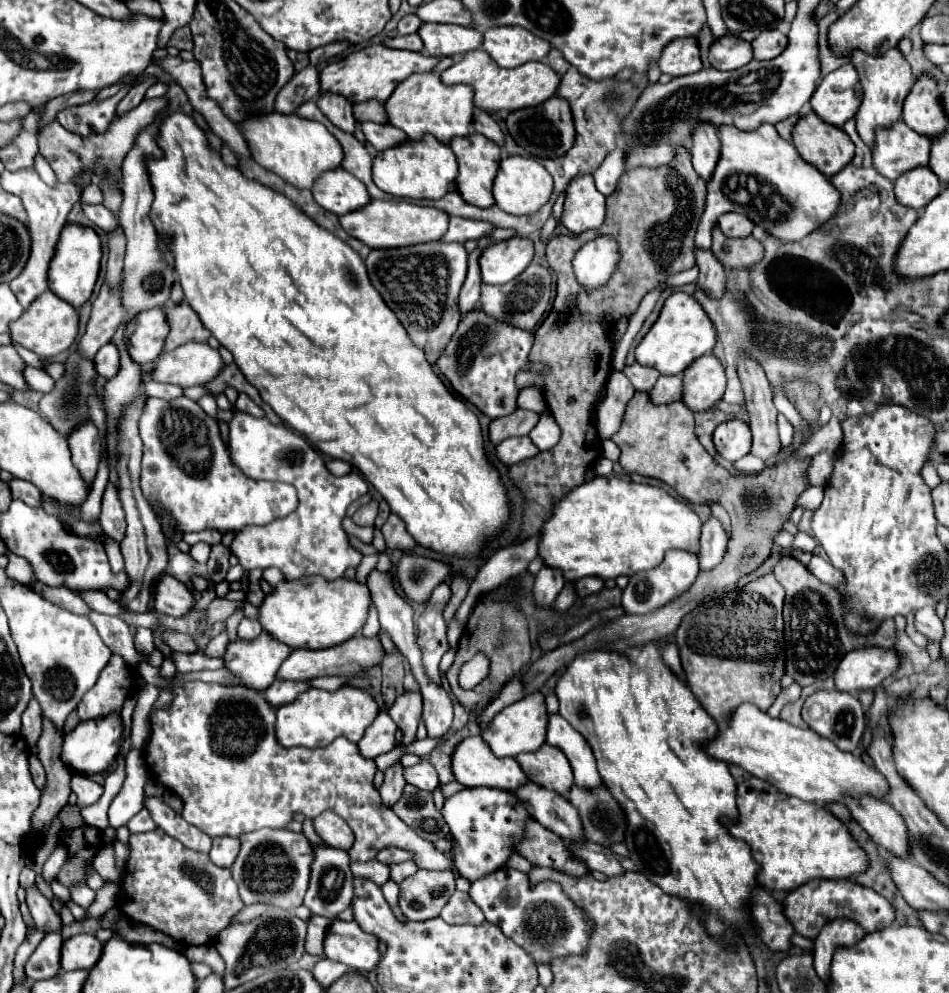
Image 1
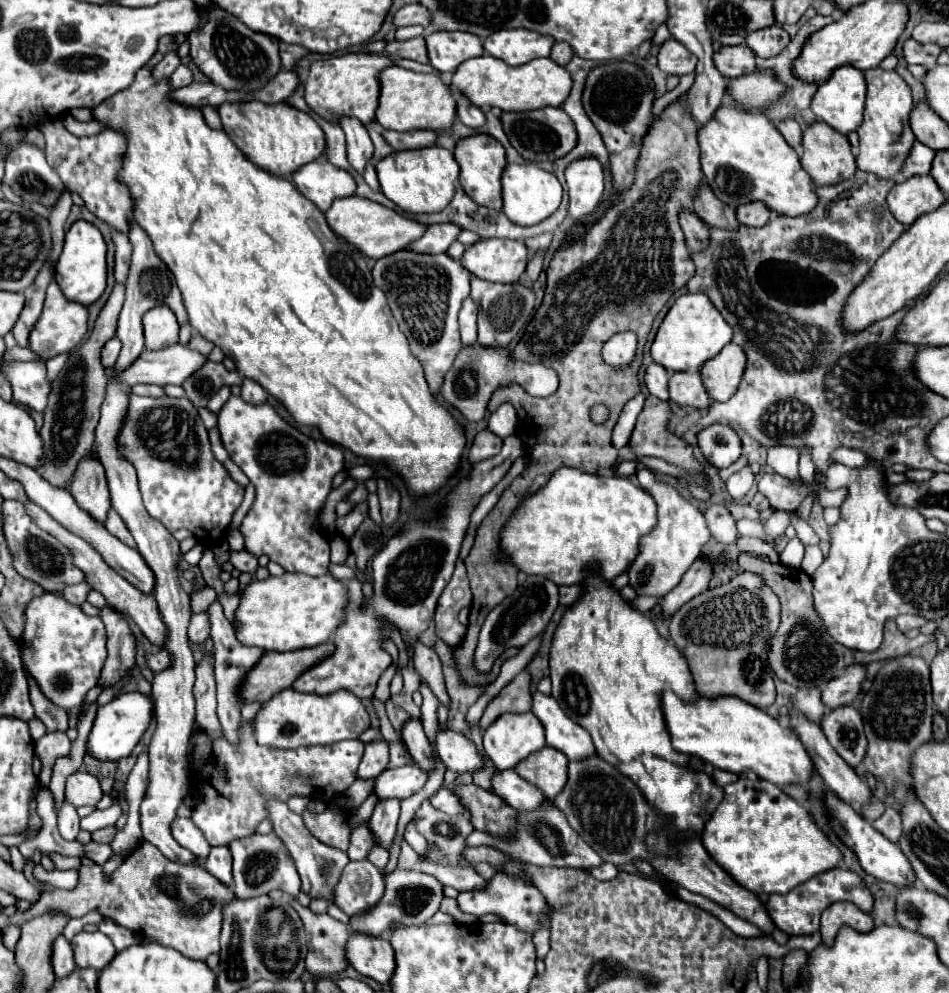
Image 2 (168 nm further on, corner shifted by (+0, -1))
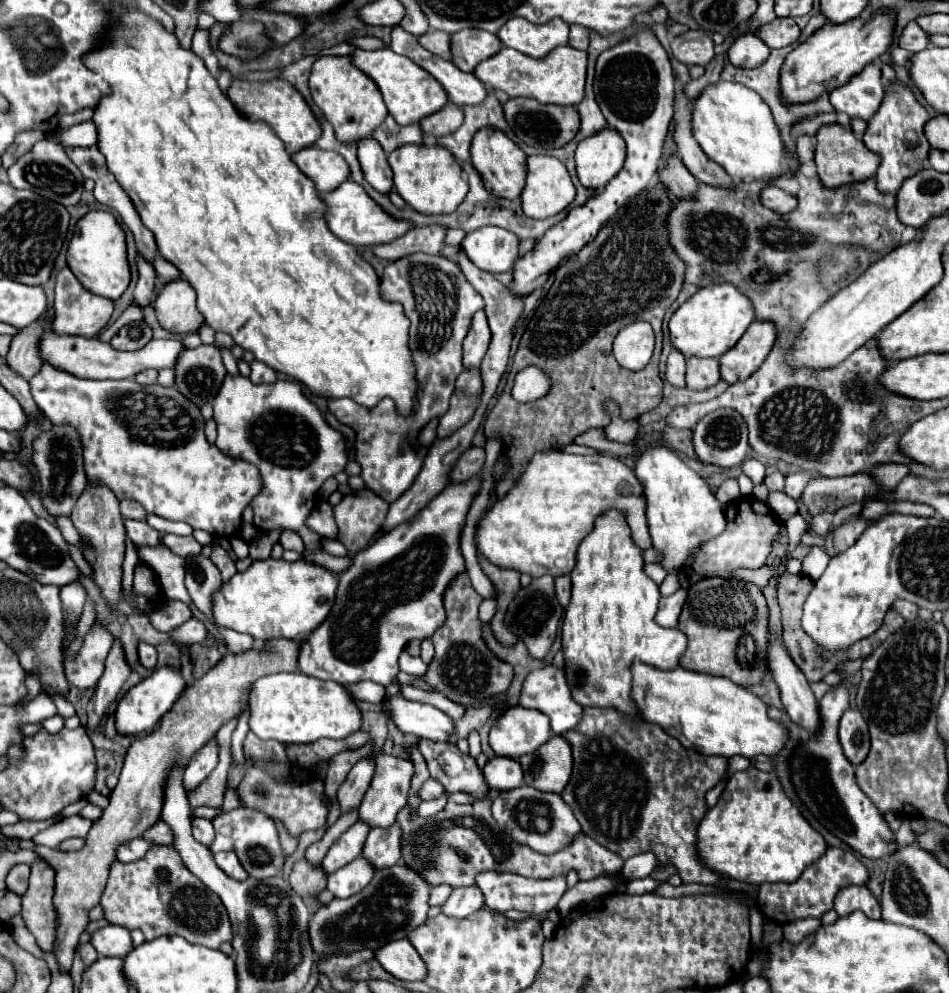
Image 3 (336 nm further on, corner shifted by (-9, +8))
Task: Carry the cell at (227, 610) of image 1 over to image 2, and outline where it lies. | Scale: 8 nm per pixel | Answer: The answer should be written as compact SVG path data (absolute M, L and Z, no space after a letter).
M200 612L196 616L190 618L190 626L188 626L188 638L192 644L202 644L210 634L210 620L206 612Z

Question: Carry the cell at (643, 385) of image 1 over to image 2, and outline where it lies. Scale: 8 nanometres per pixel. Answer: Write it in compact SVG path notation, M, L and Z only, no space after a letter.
M650 364L646 370L646 388L652 396L660 400L668 400L668 370L660 364Z

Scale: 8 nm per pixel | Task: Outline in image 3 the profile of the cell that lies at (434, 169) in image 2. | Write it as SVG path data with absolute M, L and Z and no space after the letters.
M403 145L389 153L387 161L393 169L393 183L397 193L419 213L451 213L467 195L469 187L467 181L463 181L461 177L461 163L449 149L441 145Z

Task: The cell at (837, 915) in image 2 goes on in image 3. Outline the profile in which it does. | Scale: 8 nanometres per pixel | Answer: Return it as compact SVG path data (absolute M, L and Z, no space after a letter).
M845 887L835 897L835 907L839 917L845 917L853 911L863 911L869 919L881 919L881 905L873 897L873 893L867 887Z

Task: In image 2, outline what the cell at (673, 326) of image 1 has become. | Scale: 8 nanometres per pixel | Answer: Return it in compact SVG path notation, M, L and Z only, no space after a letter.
M684 294L668 310L650 352L654 362L662 364L670 372L698 372L704 362L714 358L730 340L732 328L728 326L728 322L724 322L722 314L716 310L716 306L712 306L706 294Z

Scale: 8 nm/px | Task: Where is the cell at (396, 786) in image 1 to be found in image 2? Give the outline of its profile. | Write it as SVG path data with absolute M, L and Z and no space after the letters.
M384 800L384 802L376 804L374 814L368 822L368 828L370 828L370 834L372 834L376 846L390 850L390 846L396 838L398 816L400 816L400 802L398 800Z

